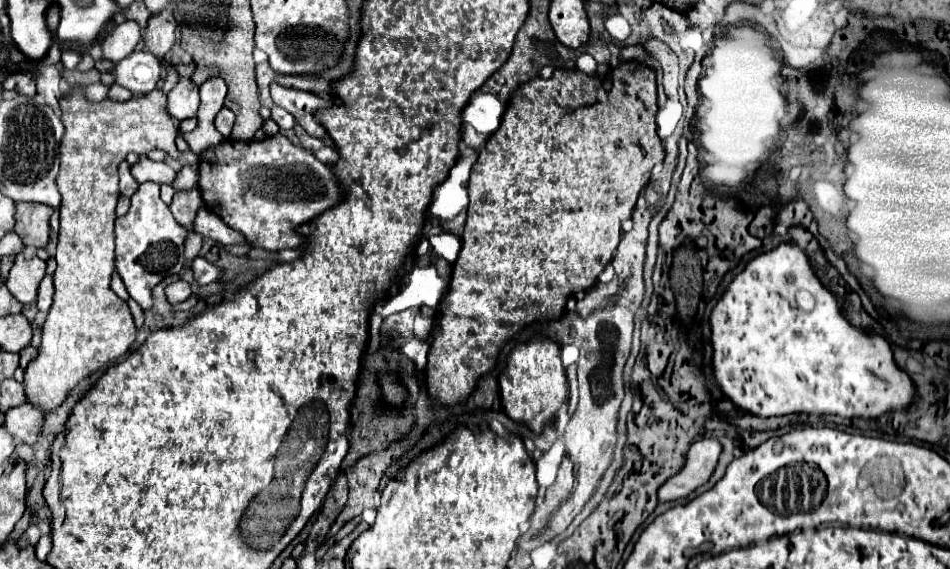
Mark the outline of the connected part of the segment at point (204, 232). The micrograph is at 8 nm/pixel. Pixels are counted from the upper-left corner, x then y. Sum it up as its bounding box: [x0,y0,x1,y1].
[191,209,245,245]

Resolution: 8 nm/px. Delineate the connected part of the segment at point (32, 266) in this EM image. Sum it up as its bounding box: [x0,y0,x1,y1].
[5,253,45,303]

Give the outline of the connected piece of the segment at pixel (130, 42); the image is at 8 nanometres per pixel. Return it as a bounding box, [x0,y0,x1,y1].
[101,21,141,63]

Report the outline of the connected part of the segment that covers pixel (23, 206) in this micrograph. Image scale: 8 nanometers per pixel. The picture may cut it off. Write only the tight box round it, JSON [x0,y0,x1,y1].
[15,203,53,247]

